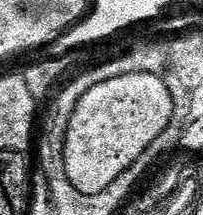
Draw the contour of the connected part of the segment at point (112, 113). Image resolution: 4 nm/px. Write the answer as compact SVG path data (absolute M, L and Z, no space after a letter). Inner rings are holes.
M158 73L121 75L117 79L97 83L93 91L85 91L69 123L64 151L65 171L69 175L69 183L73 183L73 187L77 187L77 191L85 195L106 193L110 184L122 172L133 167L143 152L152 148L162 138L164 131L169 127L172 115L173 99L169 95L169 87L165 87Z

